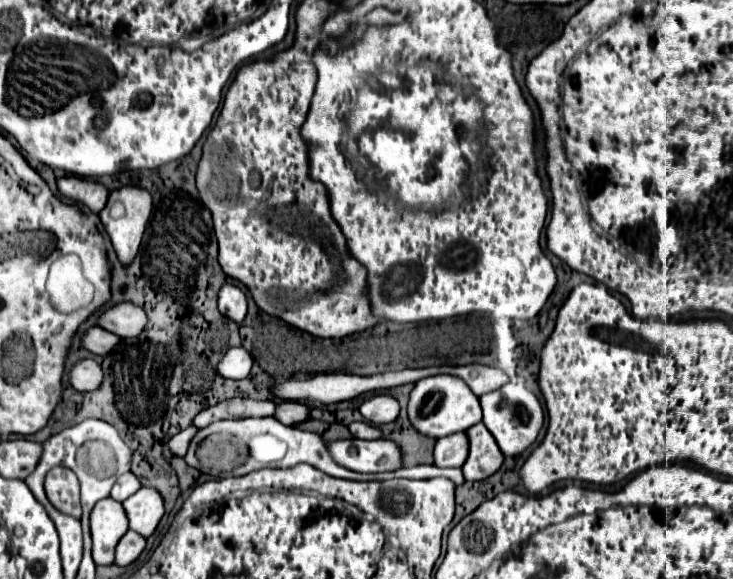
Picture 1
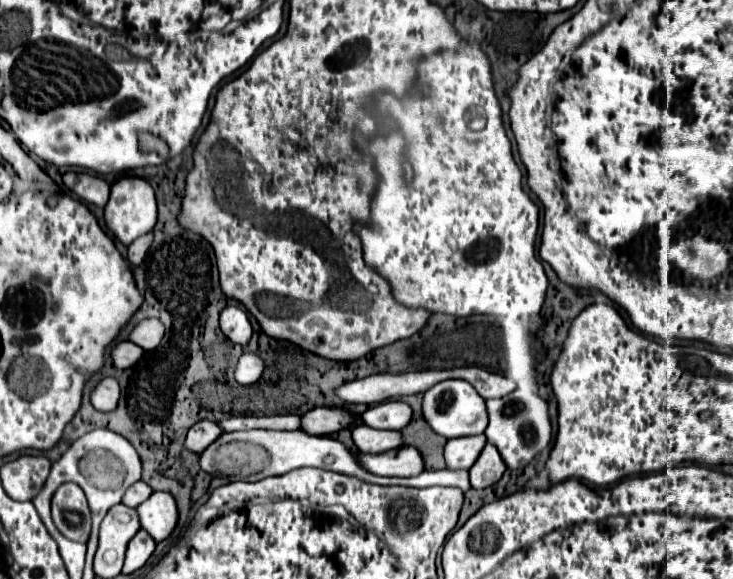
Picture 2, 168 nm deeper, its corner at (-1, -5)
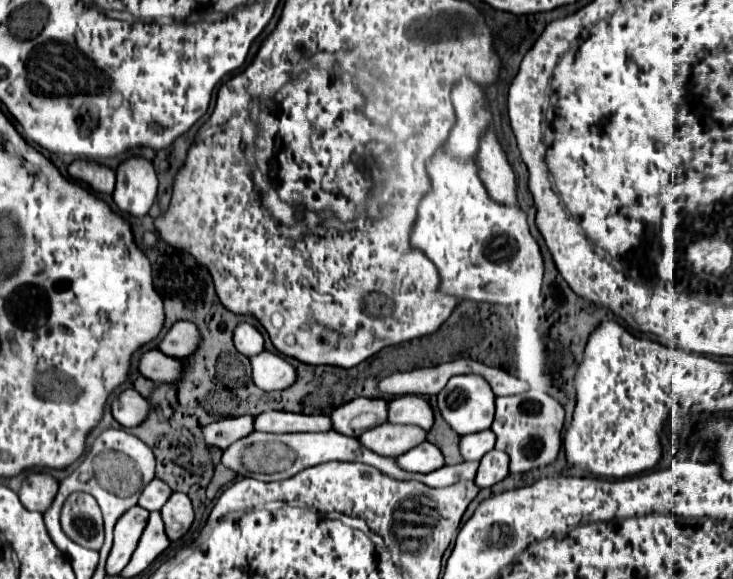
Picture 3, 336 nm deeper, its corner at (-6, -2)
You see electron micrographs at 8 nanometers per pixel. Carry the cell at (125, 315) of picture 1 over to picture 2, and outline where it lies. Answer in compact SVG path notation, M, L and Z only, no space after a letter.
M149 318L143 320L129 336L131 342L135 342L137 346L141 346L143 350L155 350L161 344L161 338L165 334L165 324L161 320Z

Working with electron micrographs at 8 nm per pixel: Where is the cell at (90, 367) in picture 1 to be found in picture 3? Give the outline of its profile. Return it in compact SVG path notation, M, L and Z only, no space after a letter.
M124 389L112 401L112 417L122 427L138 425L146 417L146 399L134 389Z

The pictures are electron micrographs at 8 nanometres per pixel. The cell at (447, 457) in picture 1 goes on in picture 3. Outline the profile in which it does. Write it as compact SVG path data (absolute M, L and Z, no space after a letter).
M488 429L482 433L472 433L464 435L460 439L460 455L464 461L480 461L488 451L494 449L496 435Z

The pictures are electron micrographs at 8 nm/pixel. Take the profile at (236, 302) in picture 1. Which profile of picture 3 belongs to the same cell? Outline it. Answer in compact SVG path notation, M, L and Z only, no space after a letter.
M242 321L234 329L234 345L242 355L250 357L250 355L256 355L258 351L264 349L264 339L254 325Z

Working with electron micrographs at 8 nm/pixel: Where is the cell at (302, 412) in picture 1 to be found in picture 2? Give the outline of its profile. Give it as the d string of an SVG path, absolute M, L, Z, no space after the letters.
M313 408L301 418L303 430L317 436L337 434L343 428L351 428L355 424L355 416L345 408Z

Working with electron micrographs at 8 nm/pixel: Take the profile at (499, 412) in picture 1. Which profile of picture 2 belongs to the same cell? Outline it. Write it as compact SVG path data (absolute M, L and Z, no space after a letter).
M515 390L503 398L487 400L487 410L489 410L489 426L485 430L485 436L489 444L493 444L499 450L507 468L513 470L525 468L537 454L541 454L549 446L551 420L549 420L547 402L535 392Z

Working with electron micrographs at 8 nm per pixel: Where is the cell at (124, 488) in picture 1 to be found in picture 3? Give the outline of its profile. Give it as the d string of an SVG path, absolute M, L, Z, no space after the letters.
M152 479L144 487L144 491L142 491L140 499L138 499L138 505L148 509L148 511L158 511L162 507L162 503L166 503L166 499L170 495L172 495L172 489L166 483L162 483L160 479Z

